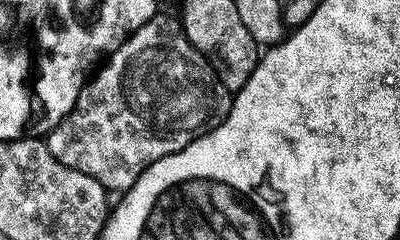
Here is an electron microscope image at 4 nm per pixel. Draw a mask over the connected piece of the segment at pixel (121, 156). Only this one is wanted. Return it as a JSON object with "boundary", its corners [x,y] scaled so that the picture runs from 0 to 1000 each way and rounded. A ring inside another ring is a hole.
{"boundary":[[[298,200],[273,221],[270,246],[268,267],[258,263],[213,354],[230,383],[213,392],[215,408],[235,417],[240,433],[230,433],[225,458],[205,458],[203,425],[188,425],[175,475],[160,488],[145,529],[123,538],[118,567],[125,571],[113,571],[110,583],[125,638],[160,675],[160,692],[240,742],[240,758],[250,758],[270,792],[328,783],[355,713],[380,692],[380,675],[400,675],[400,658],[420,642],[440,642],[493,567],[525,550],[570,492],[580,388],[560,358],[560,342],[550,342],[523,250],[508,267],[460,267],[475,275],[465,300],[485,342],[455,350],[490,358],[395,383],[390,350],[335,358],[295,292],[295,275],[305,275],[310,258],[310,217]],[[345,367],[360,367],[360,383],[350,383]]]}

